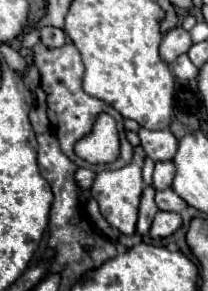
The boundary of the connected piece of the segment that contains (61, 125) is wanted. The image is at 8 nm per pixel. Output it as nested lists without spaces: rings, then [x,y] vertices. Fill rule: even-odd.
[[[38,41],[34,47],[32,47],[32,55],[34,55],[34,65],[38,67],[40,71],[40,87],[44,89],[46,93],[46,103],[48,103],[48,117],[50,117],[50,127],[54,131],[54,135],[58,137],[60,141],[60,149],[64,151],[64,155],[68,159],[72,159],[78,167],[86,167],[86,169],[92,169],[92,171],[104,171],[106,167],[108,169],[120,169],[124,165],[128,165],[128,161],[132,159],[132,145],[126,141],[124,137],[124,127],[122,127],[122,115],[112,107],[108,105],[106,101],[102,99],[96,99],[96,97],[90,97],[82,91],[82,75],[84,75],[84,65],[82,65],[82,59],[80,59],[80,53],[78,49],[72,45],[72,43],[66,43],[64,47],[58,47],[58,49],[50,49],[46,47],[42,41]],[[98,113],[110,113],[116,121],[118,121],[118,133],[120,133],[120,157],[114,161],[114,163],[108,163],[108,165],[92,165],[84,159],[78,159],[74,155],[74,143],[84,137],[90,129],[92,129],[92,123],[94,123],[94,117]]]

